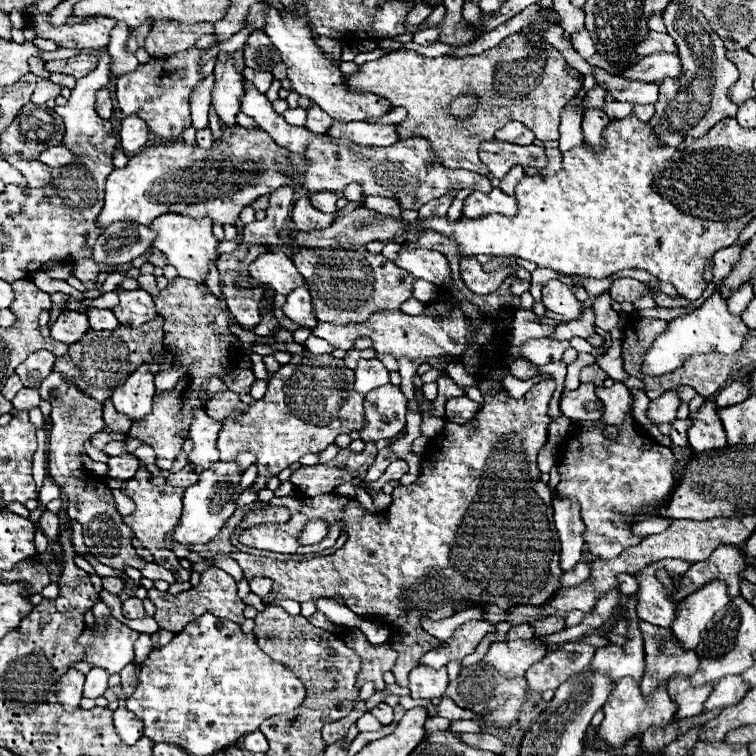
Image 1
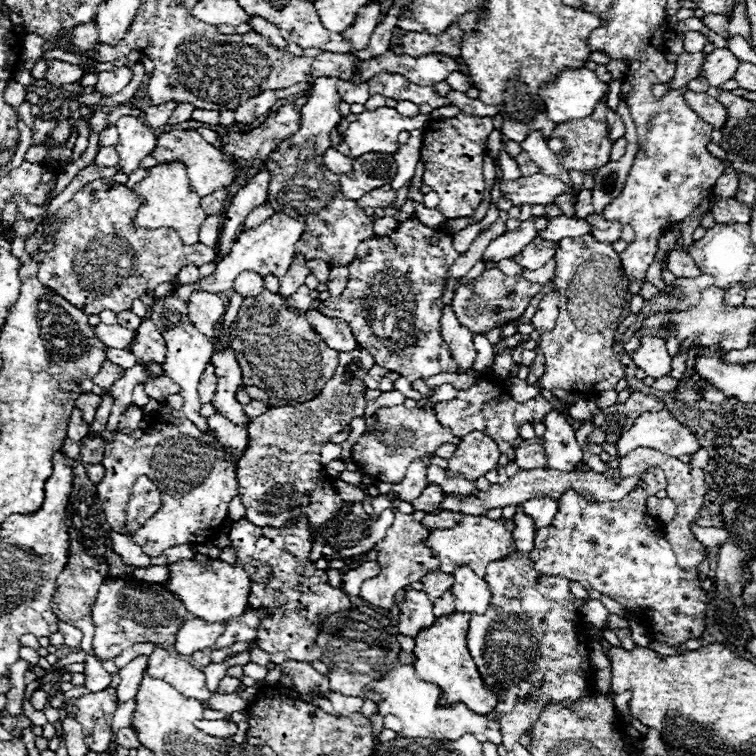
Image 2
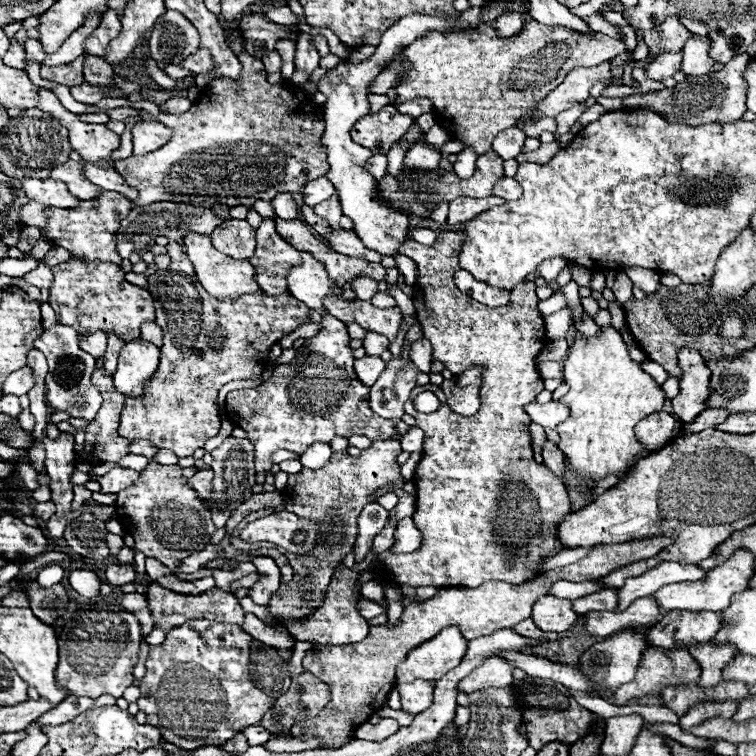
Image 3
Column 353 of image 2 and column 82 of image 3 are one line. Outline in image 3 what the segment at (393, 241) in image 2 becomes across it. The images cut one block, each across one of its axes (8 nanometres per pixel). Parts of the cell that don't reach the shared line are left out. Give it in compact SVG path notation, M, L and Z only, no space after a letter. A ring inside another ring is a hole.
M70 258L58 266L52 266L54 284L50 288L48 304L56 310L60 324L72 326L78 332L102 330L106 334L116 334L124 342L136 340L140 336L140 326L144 322L154 322L154 300L152 294L140 286L130 284L124 278L122 268L104 262L84 262Z

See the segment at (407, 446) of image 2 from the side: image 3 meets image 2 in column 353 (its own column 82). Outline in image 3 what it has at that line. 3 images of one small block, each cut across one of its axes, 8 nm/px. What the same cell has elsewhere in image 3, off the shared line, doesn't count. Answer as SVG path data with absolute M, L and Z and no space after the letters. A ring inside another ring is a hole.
M104 368L94 370L92 382L100 388L104 398L102 408L96 418L86 426L86 444L78 454L78 460L90 462L92 458L100 458L102 462L118 462L124 454L128 454L128 440L118 436L118 420L124 404L124 396L114 390L112 376L104 374Z

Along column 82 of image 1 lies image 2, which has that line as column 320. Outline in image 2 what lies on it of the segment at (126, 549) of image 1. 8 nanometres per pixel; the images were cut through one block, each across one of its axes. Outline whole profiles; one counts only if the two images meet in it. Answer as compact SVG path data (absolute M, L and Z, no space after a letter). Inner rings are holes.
M358 348L352 352L340 352L340 366L336 374L328 380L324 390L308 402L296 406L272 408L260 418L254 418L248 426L248 448L238 462L238 496L246 508L246 516L256 526L286 526L290 520L306 516L312 528L312 542L324 532L324 544L330 544L338 556L344 558L346 552L352 556L362 556L378 540L384 538L386 528L394 522L394 512L386 508L376 522L356 518L356 532L346 532L348 522L354 520L354 514L346 512L338 516L344 508L344 500L334 488L332 476L322 470L320 448L328 442L330 436L338 434L352 422L352 418L362 416L366 400L362 394L364 376L374 366L374 358ZM336 520L336 524L326 524Z

